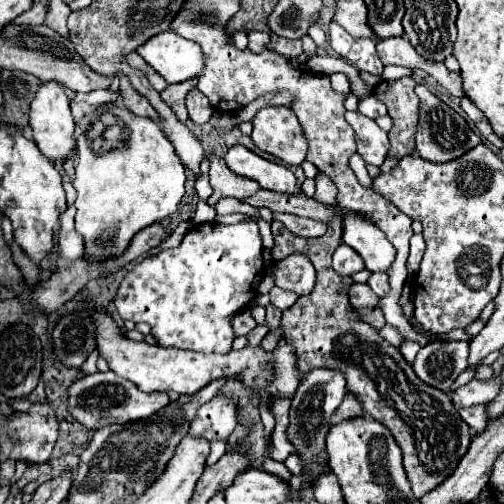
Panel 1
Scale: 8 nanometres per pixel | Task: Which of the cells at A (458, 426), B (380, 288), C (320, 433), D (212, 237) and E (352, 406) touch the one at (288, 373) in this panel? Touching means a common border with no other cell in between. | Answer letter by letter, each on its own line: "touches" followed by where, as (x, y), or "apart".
A: touches (296, 358)
B: apart
C: touches (296, 389)
D: touches (193, 351)
E: apart

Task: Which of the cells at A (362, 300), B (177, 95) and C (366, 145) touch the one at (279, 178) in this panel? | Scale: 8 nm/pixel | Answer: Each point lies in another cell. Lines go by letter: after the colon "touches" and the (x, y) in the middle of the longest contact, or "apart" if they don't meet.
A: apart
B: apart
C: apart

